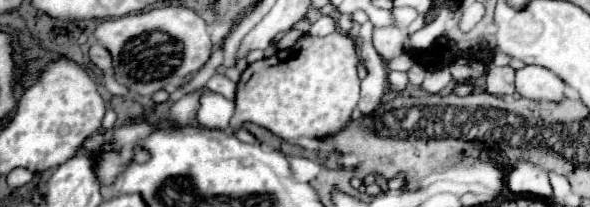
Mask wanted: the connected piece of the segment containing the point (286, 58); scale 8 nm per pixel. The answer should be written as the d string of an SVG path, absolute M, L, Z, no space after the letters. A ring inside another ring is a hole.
M339 31L327 37L305 35L293 49L251 63L237 85L237 109L229 131L239 129L243 123L255 123L281 139L321 139L337 133L353 117L359 103L357 63L355 41Z

